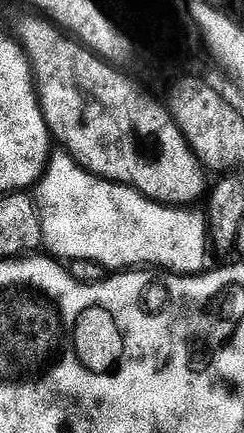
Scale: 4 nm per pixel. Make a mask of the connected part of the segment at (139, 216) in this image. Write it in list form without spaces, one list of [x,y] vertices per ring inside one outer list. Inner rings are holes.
[[[65,150],[52,155],[43,179],[34,189],[33,199],[43,231],[42,247],[60,261],[88,260],[108,270],[139,270],[144,266],[154,266],[181,276],[198,276],[208,267],[208,217],[202,211],[191,212],[195,210],[159,204],[148,196],[142,196],[135,188],[126,188],[123,184],[94,176]]]

